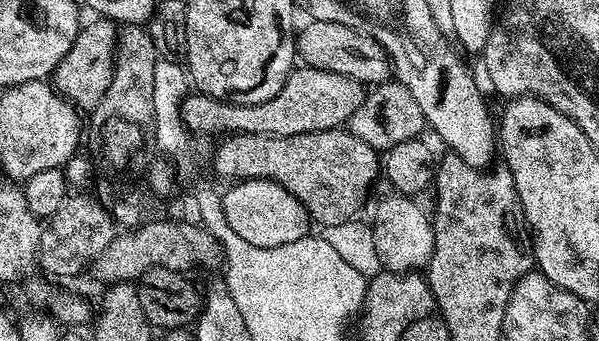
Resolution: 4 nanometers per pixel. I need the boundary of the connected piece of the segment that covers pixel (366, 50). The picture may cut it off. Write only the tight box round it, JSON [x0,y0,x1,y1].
[295,20,391,84]

